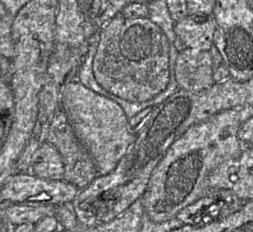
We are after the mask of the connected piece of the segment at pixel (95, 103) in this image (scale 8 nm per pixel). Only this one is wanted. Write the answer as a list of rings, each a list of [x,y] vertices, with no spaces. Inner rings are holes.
[[[75,79],[64,88],[61,108],[66,113],[74,134],[90,153],[97,174],[100,176],[112,172],[136,139],[121,106]]]

